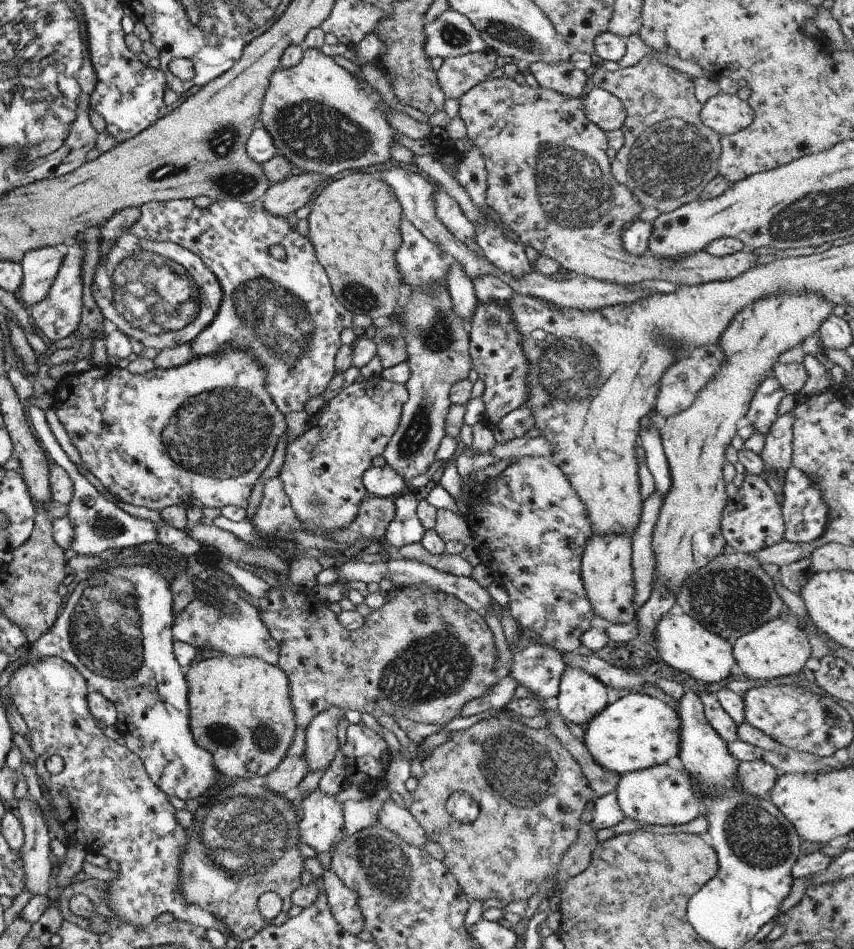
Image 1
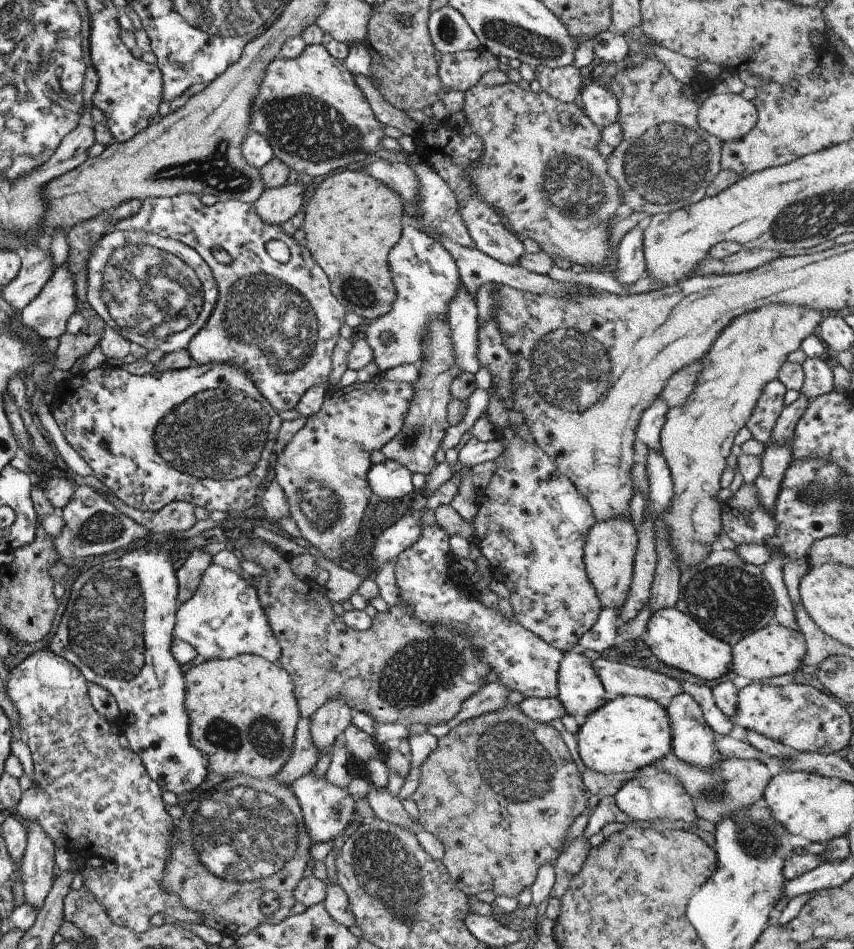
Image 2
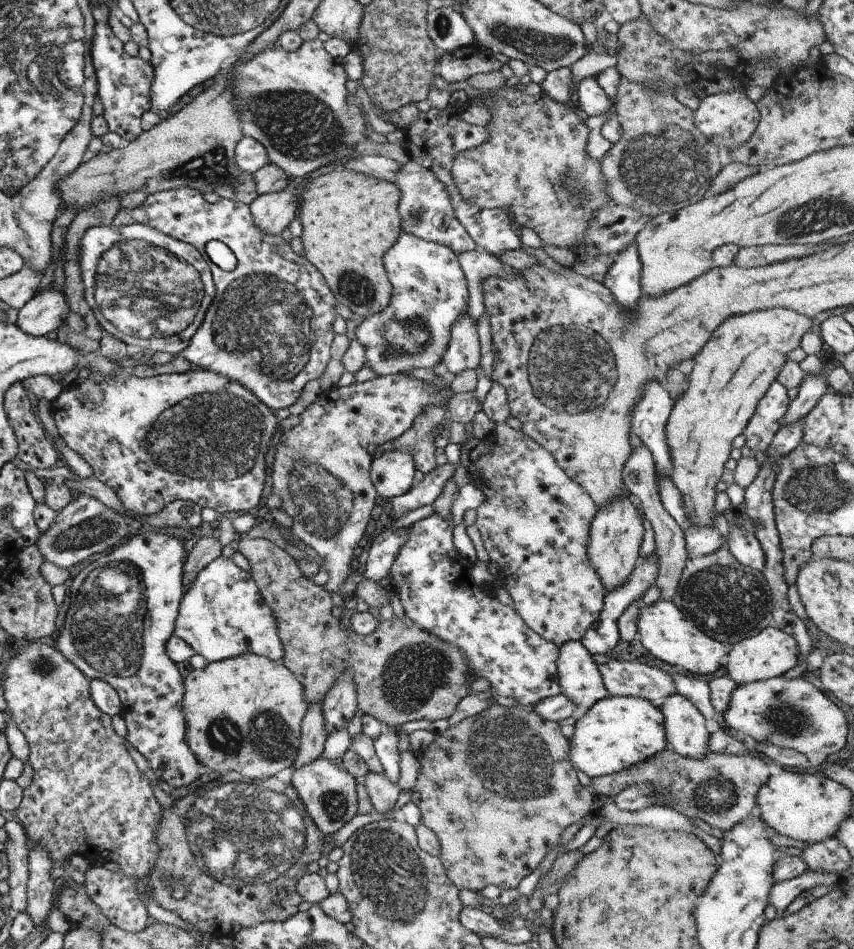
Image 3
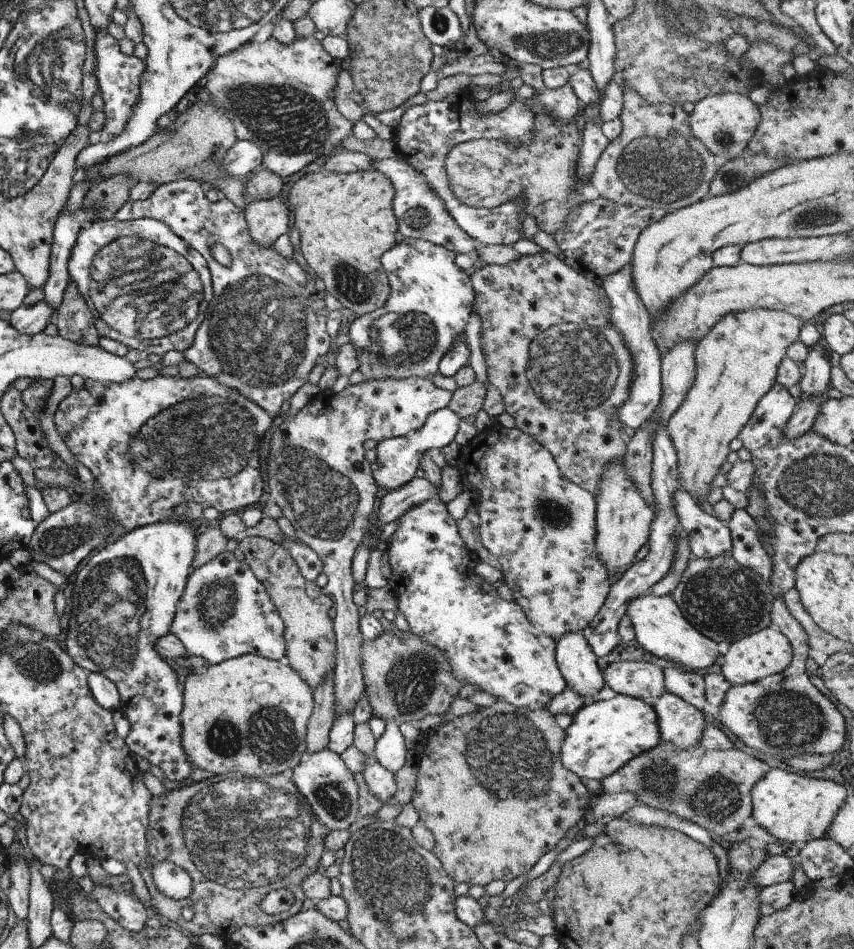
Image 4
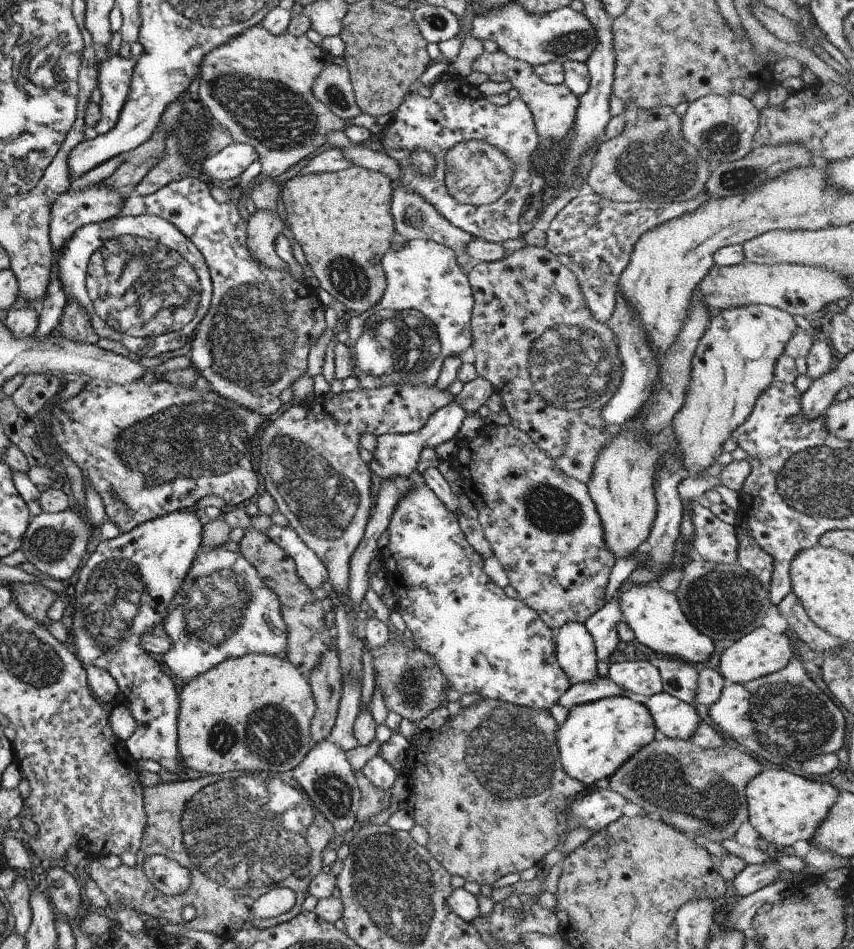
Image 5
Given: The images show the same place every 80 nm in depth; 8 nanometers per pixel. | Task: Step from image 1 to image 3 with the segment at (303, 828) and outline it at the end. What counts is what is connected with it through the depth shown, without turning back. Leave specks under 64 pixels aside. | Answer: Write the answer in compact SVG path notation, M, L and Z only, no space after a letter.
M317 757L313 762L292 772L290 785L295 789L304 806L305 813L314 822L323 836L335 834L352 816L356 814L356 785L354 778L336 765L340 762L328 761Z

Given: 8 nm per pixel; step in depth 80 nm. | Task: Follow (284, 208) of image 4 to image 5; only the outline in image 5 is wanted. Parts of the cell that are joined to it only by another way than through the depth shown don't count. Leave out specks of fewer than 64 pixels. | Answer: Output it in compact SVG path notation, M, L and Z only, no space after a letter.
M255 210L246 222L245 246L251 252L251 256L271 270L285 270L287 258L281 256L277 249L274 249L273 241L283 230L276 210Z

